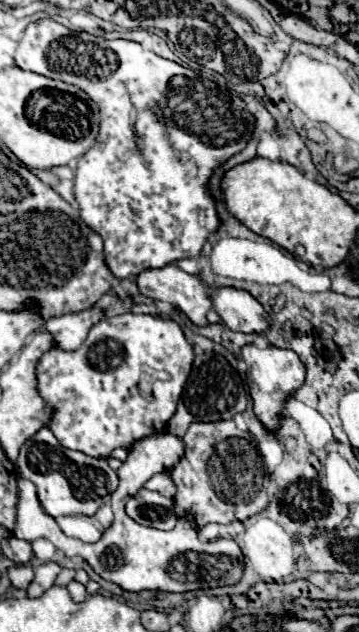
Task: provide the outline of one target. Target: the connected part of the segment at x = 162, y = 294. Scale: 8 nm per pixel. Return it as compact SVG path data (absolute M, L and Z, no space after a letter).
M166 265L166 267L160 267L160 269L144 269L142 273L138 273L136 285L138 285L138 291L142 295L146 295L154 301L166 301L166 303L174 305L176 309L180 309L182 313L186 313L186 317L194 325L208 325L206 313L210 311L210 297L208 297L206 285L196 275L184 273L176 265Z

